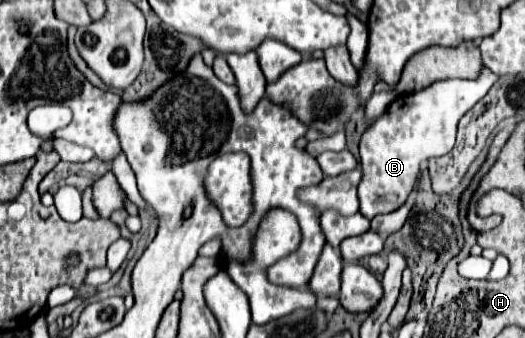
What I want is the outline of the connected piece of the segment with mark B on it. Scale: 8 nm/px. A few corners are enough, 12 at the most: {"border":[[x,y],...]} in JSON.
{"border":[[496,73],[402,93],[360,139],[358,201],[404,205]]}

